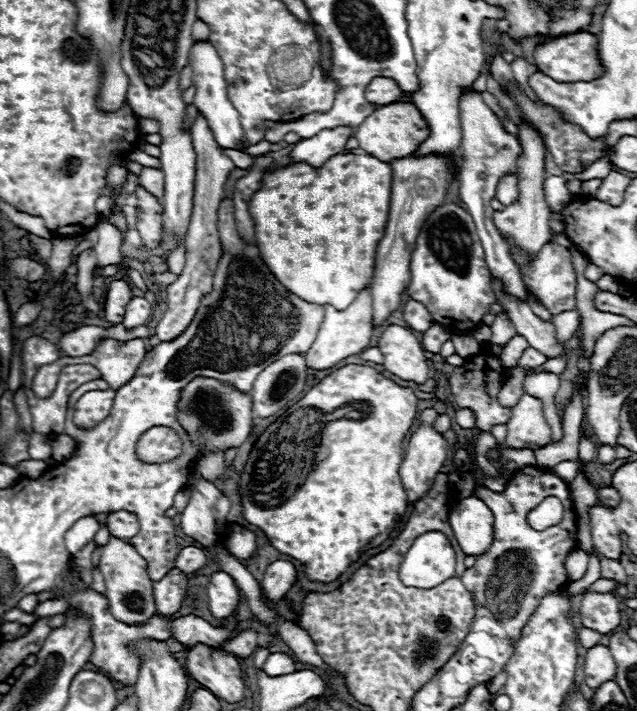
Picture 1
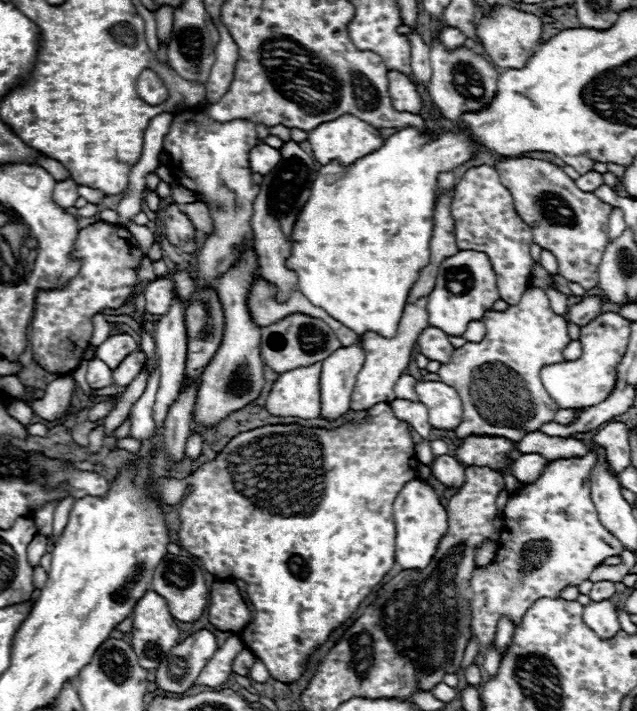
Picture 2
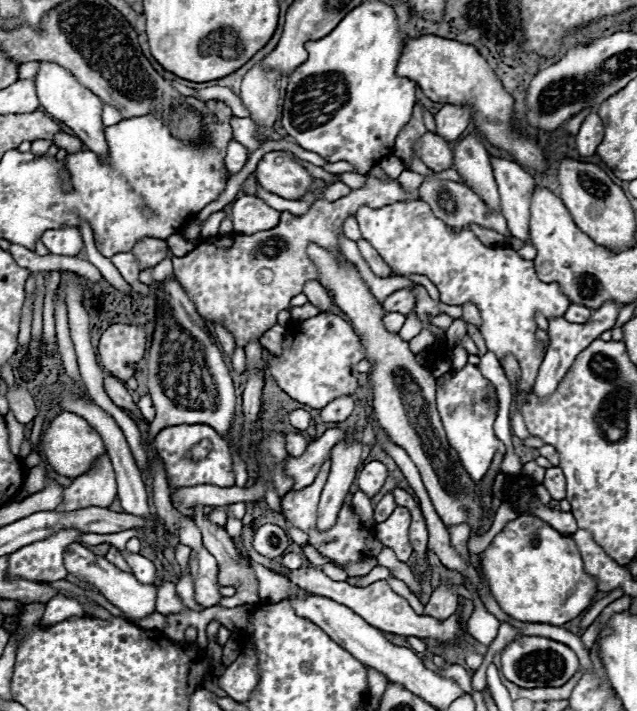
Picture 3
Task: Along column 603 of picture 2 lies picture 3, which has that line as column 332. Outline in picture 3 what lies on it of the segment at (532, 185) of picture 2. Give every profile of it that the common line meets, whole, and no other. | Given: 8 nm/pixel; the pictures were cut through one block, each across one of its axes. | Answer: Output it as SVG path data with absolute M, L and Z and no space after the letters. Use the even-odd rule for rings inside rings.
M368 176L368 184L360 190L352 190L348 196L328 202L318 198L306 214L296 216L282 212L280 224L272 230L252 236L230 234L212 236L198 244L184 258L172 258L174 274L180 286L188 292L202 318L212 322L220 320L234 334L236 344L244 346L252 338L260 338L268 328L276 324L276 316L282 310L290 310L290 300L300 294L308 280L320 280L314 262L306 254L306 246L316 242L318 246L340 252L338 238L344 234L342 224L348 216L356 216L360 206L382 208L396 200L418 200L418 192L404 192L396 180L380 182Z

